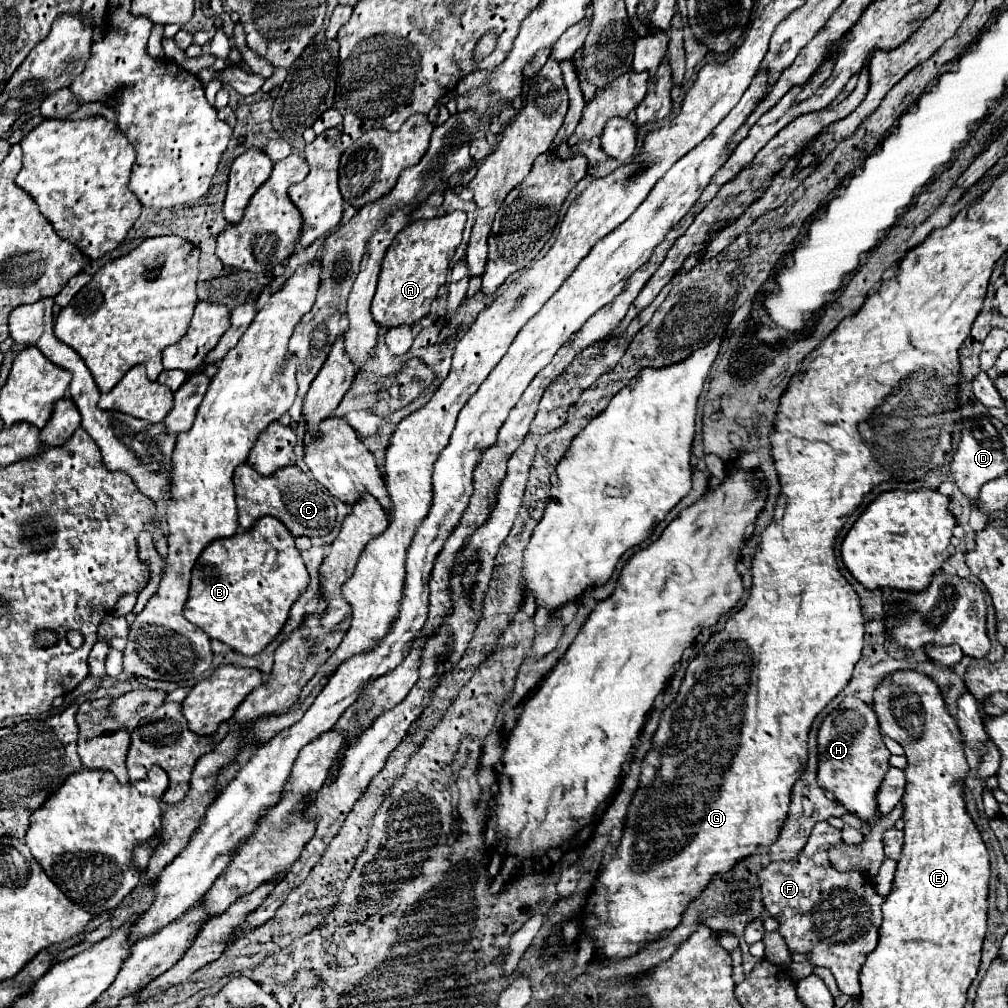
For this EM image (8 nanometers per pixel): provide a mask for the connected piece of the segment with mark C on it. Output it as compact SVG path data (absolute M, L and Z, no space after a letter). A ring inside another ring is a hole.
M240 465L234 471L236 503L238 503L238 521L244 529L250 529L260 517L272 515L280 519L294 537L322 537L332 531L336 519L336 507L332 495L320 483L312 481L298 467L284 467L270 477L258 475L250 465Z

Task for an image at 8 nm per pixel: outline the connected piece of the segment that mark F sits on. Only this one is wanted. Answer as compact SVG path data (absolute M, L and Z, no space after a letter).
M826 821L816 823L808 843L792 861L770 863L758 873L762 901L772 919L780 923L778 933L784 937L790 953L802 953L818 967L832 971L838 989L846 995L858 997L858 971L866 955L878 943L882 925L880 897L868 877L858 869L838 871L828 859L828 849L842 843L842 831Z

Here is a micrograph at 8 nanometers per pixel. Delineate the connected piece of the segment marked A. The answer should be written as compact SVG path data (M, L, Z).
M452 211L434 219L412 221L394 237L384 255L376 295L372 299L372 315L378 325L412 325L430 313L438 289L446 283L450 259L462 241L464 223L466 211Z

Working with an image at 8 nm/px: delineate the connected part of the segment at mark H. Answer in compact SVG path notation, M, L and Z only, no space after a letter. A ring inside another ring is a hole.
M846 697L840 707L826 715L818 729L818 785L830 791L844 809L860 821L878 817L878 789L890 769L890 751L882 743L874 709L856 697Z

